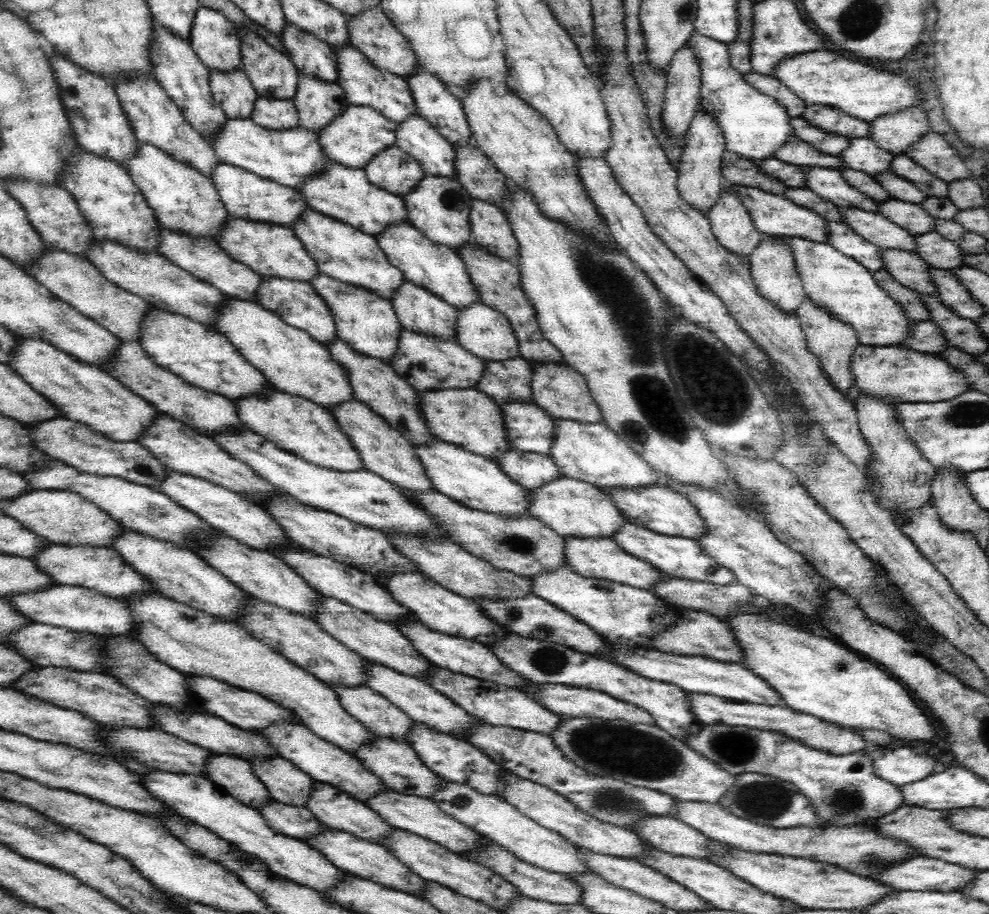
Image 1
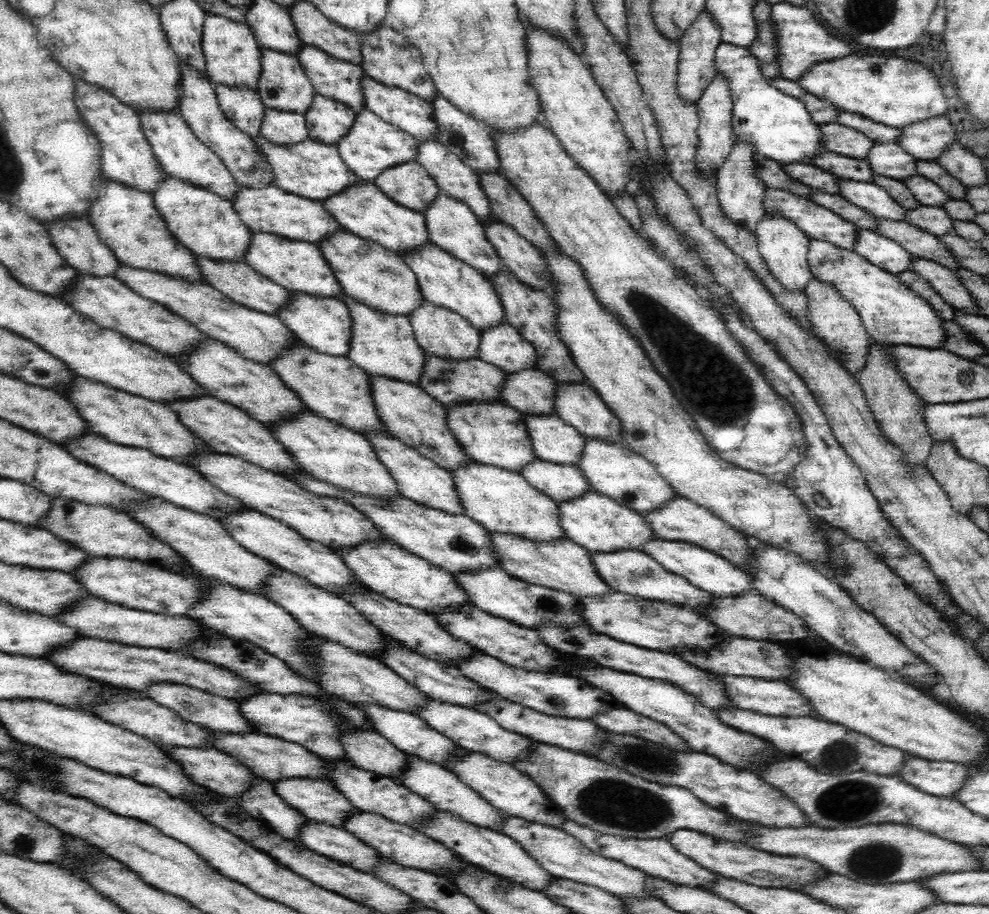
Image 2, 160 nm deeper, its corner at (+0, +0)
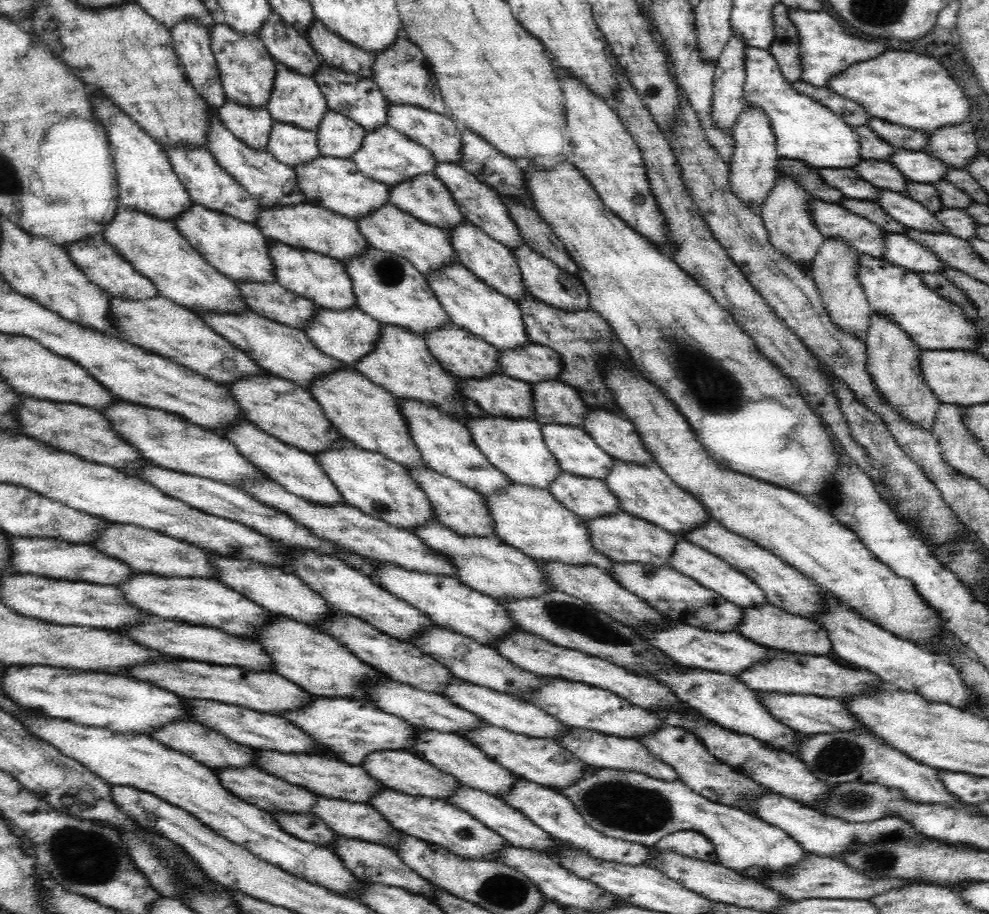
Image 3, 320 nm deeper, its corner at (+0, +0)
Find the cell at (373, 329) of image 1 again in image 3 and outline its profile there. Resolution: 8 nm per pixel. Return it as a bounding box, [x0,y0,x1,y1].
[355,325,475,426]

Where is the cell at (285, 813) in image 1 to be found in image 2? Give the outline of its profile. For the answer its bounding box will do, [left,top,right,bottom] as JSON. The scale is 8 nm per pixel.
[298,821,384,874]

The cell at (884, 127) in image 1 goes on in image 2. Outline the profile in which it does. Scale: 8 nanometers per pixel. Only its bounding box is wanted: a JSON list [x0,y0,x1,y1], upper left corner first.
[899,116,956,161]

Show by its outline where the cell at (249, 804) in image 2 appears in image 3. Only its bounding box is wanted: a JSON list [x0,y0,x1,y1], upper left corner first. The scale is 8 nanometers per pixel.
[276,815,340,848]

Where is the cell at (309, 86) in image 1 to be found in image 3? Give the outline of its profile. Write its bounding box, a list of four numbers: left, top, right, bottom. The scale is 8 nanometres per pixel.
[317,110,365,159]

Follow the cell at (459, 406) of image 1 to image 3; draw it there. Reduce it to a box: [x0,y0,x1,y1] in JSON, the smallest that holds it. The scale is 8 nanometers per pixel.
[467,417,562,490]

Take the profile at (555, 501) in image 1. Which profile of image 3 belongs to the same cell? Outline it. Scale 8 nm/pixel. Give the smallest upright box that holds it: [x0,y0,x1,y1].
[586,511,680,568]

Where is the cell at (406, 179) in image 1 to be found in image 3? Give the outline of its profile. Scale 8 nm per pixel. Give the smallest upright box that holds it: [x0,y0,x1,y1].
[389,174,467,233]

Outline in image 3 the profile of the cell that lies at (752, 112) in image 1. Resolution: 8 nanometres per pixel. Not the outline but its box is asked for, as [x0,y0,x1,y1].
[744,48,863,169]

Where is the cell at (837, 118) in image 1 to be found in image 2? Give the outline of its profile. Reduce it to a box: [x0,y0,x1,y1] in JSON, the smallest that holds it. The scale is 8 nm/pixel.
[837,111,901,144]

